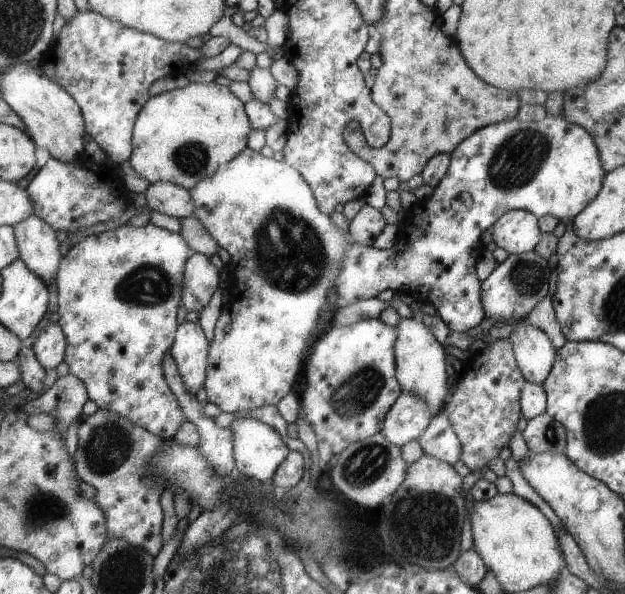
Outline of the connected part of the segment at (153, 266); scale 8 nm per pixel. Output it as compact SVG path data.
M150 222L146 226L132 226L132 224L121 223L113 227L107 227L96 235L83 238L73 248L70 248L65 260L62 261L60 276L58 276L59 323L69 339L66 361L70 364L71 373L78 375L86 382L91 400L95 401L100 409L111 410L120 414L120 416L128 418L132 424L148 430L150 434L154 434L161 439L171 439L176 434L176 430L180 428L180 424L189 420L185 408L178 402L177 395L174 394L172 388L168 388L169 383L165 378L164 358L166 353L172 349L173 342L176 340L177 329L179 328L176 313L181 306L182 293L184 292L185 264L193 253L193 249L186 242L185 237L178 232L169 231Z

